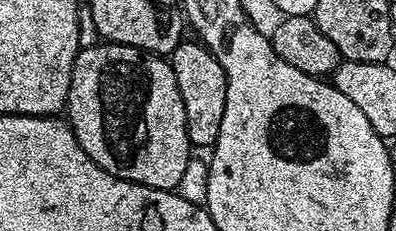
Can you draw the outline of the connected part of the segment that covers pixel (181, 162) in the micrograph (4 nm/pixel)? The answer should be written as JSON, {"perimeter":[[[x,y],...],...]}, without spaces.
{"perimeter":[[[96,43],[80,48],[73,63],[73,75],[69,83],[65,117],[72,131],[77,135],[77,143],[81,143],[85,155],[89,155],[89,159],[93,159],[93,163],[97,163],[102,169],[109,171],[109,175],[117,175],[117,179],[141,183],[145,187],[153,187],[154,189],[178,190],[181,175],[185,172],[185,163],[189,163],[193,156],[193,146],[185,127],[185,103],[181,103],[181,91],[177,91],[177,79],[173,75],[170,60],[153,53],[147,53],[144,49],[114,43]]]}

